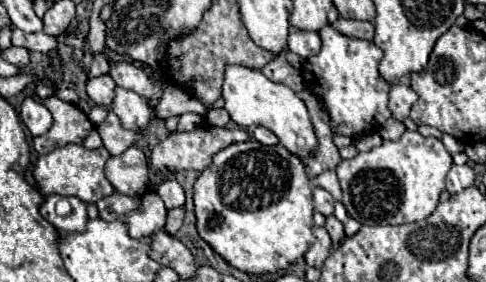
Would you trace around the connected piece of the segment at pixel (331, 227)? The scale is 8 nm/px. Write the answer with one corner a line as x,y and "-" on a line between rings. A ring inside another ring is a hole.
328,216
328,218
326,218
326,226
324,226
324,228
328,230
328,234
330,234
332,242
338,242
338,240
344,236
344,226
342,226
342,222
338,222
338,220
336,220
336,216

